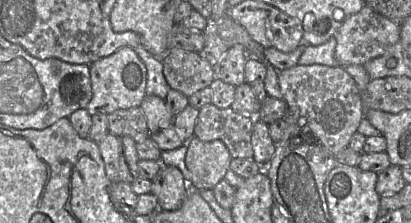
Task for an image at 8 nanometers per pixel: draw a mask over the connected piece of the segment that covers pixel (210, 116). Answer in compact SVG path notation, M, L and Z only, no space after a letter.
M212 103L199 109L194 137L203 142L220 140L232 158L252 159L252 127L255 117L239 114L229 108L221 109Z

